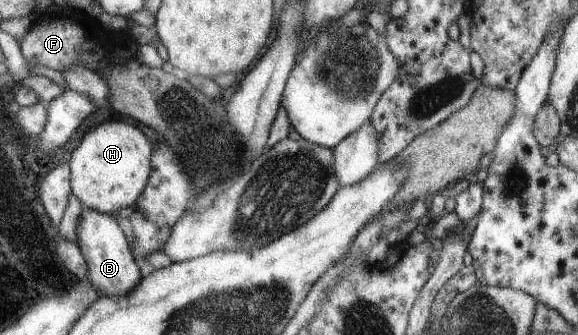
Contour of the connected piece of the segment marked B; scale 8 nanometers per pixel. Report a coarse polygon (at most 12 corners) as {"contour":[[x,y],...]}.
{"contour":[[85,209],[75,242],[100,296],[138,284],[125,236],[107,214]]}

